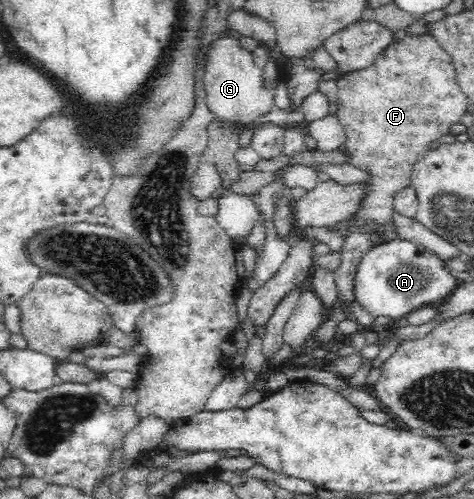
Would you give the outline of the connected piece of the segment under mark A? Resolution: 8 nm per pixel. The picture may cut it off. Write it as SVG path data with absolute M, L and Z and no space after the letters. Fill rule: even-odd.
M393 240L378 243L361 259L355 277L355 296L359 305L376 317L405 319L413 310L439 305L458 287L447 261L413 241Z

